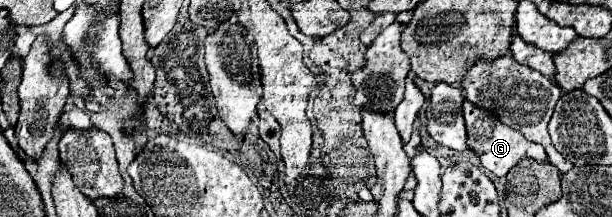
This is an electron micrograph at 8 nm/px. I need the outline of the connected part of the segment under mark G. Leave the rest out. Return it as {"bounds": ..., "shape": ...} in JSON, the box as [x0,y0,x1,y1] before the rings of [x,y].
{"bounds":[462,100,546,178],"shape":[[[468,100],[464,102],[462,110],[464,110],[464,120],[466,120],[468,146],[470,146],[470,150],[474,150],[478,154],[480,164],[488,172],[492,172],[494,176],[498,176],[498,178],[506,176],[522,158],[532,158],[536,162],[546,162],[546,152],[542,150],[542,146],[528,142],[526,138],[522,138],[522,134],[518,134],[512,128],[504,126],[502,122],[498,122],[498,118],[494,118],[494,114],[488,114],[488,110],[476,108]]]}

